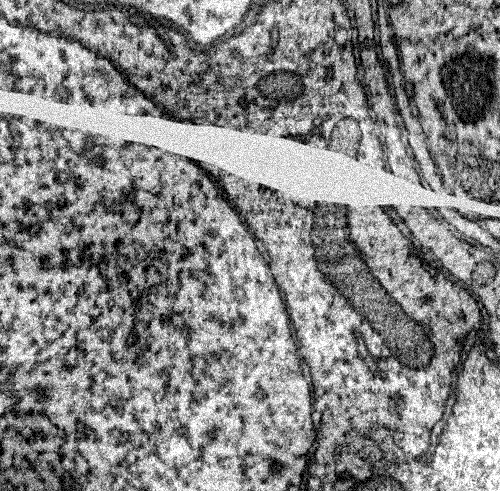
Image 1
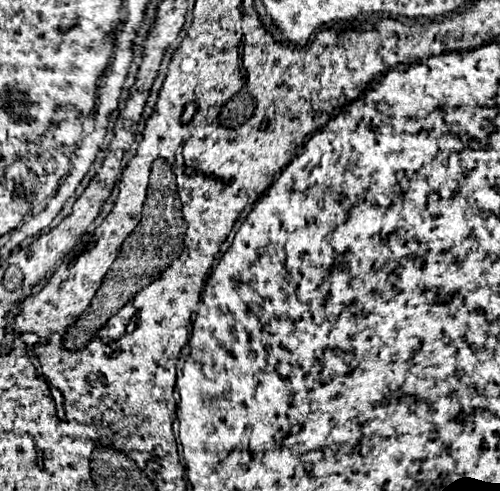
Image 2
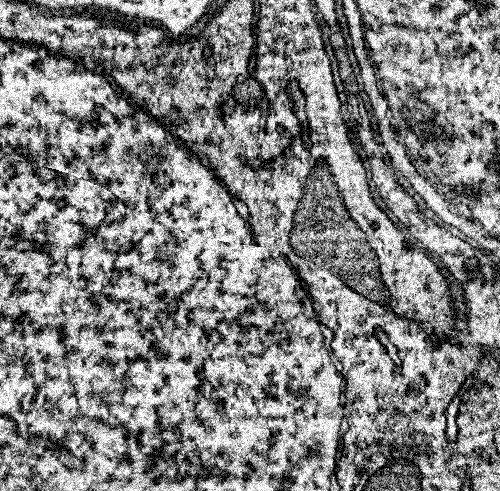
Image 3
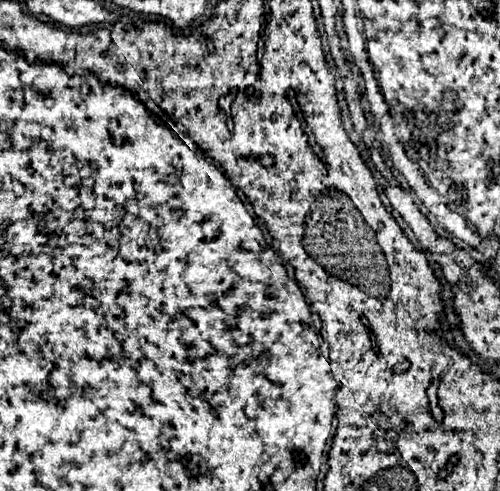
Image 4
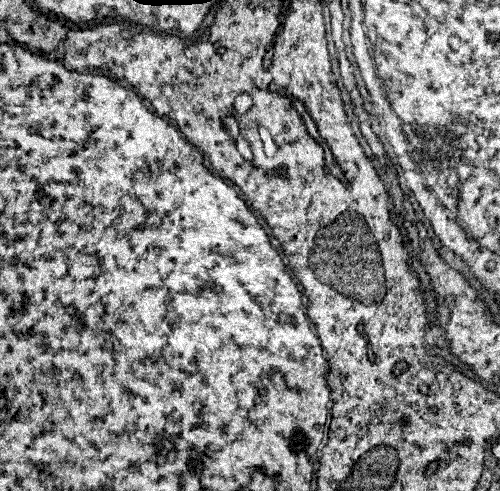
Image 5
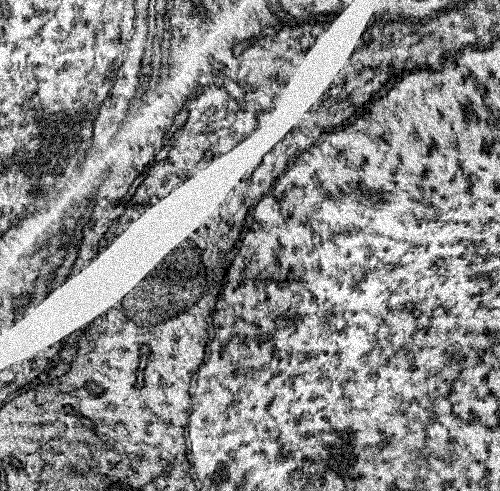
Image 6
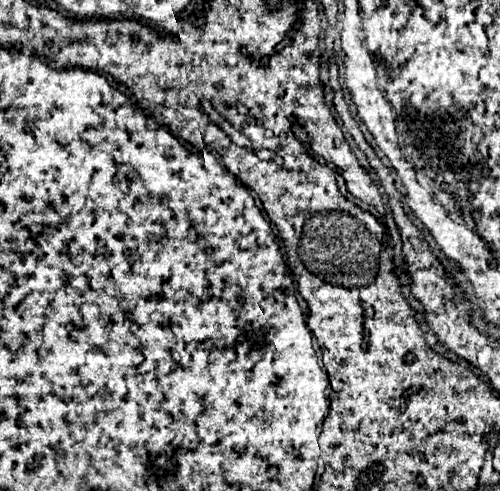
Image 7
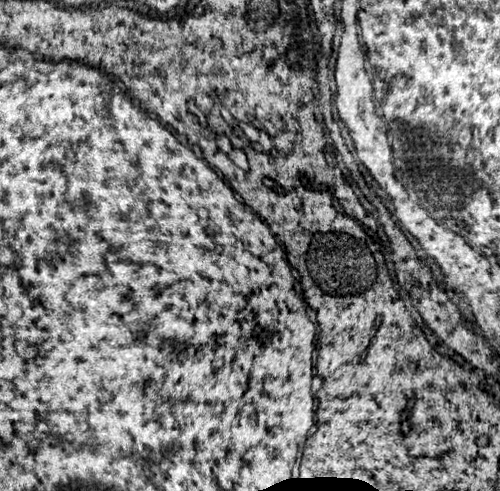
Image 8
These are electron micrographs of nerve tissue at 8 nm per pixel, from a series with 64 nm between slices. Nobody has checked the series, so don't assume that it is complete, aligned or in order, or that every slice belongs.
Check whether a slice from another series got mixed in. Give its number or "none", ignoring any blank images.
none

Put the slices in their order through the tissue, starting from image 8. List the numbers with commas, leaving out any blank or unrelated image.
8, 7, 6, 5, 4, 3, 2, 1

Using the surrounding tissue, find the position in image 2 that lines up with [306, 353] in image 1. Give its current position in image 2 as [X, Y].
[186, 326]

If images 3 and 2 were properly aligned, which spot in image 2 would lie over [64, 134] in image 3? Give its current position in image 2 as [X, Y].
[419, 132]

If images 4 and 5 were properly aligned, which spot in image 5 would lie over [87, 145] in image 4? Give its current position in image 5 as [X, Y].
[86, 129]

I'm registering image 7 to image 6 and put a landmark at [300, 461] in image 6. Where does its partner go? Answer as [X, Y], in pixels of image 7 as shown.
[201, 460]

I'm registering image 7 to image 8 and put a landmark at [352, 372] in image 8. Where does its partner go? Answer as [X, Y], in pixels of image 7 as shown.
[354, 360]

